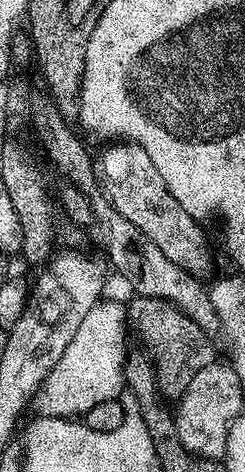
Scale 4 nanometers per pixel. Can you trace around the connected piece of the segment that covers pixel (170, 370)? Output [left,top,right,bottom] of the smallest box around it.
[126,297,214,398]

